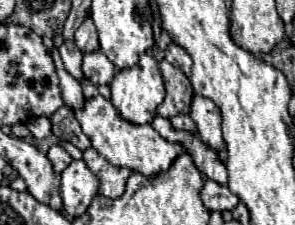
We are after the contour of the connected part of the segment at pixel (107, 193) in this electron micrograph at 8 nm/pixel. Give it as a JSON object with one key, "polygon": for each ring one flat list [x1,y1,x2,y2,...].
{"polygon":[[87,148,83,152,83,160,89,166,89,170,99,180,99,194,105,198,119,198,125,192,125,182,131,174,129,168,117,168,109,164,97,150]]}

